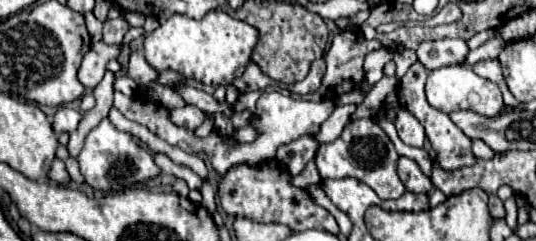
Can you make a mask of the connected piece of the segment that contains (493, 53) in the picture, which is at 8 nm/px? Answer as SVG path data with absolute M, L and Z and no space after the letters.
M501 36L491 38L491 40L487 40L485 44L481 44L479 48L471 50L461 66L473 66L473 64L477 64L479 60L491 60L491 58L497 58L503 46L505 46L505 40L503 40Z

